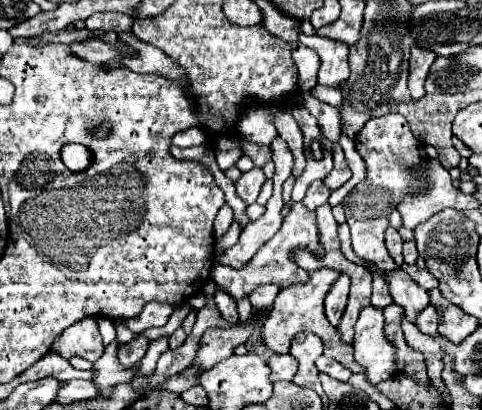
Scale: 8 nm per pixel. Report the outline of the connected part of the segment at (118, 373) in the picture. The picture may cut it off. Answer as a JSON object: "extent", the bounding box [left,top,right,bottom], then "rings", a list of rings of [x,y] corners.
{"extent":[93,340,139,390],"rings":[[[113,340],[107,348],[105,348],[105,354],[95,362],[95,376],[93,376],[93,382],[99,386],[99,390],[107,388],[107,386],[115,386],[115,384],[121,384],[121,382],[131,382],[131,378],[137,374],[139,366],[131,366],[131,368],[125,368],[117,362],[117,348],[119,348],[119,342]]]}

